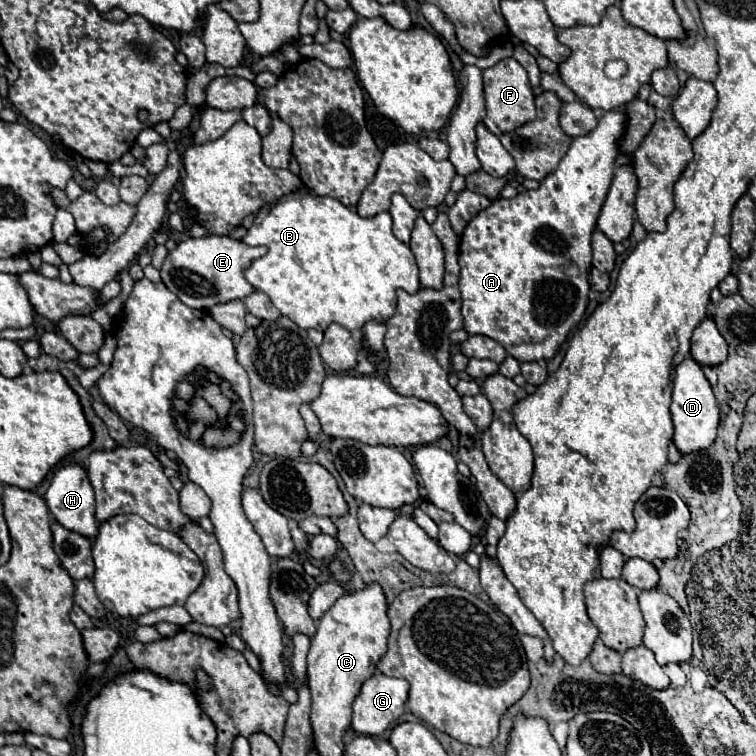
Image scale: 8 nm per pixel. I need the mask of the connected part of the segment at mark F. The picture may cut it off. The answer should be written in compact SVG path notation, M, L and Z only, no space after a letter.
M513 57L501 59L497 65L485 69L483 83L485 83L485 103L487 103L487 115L483 123L497 137L535 119L535 97L527 79L527 71Z

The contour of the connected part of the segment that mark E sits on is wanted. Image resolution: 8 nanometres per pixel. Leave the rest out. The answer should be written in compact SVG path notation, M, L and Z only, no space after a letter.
M209 235L203 239L185 239L173 251L169 251L165 263L161 265L161 281L169 291L181 297L181 301L195 309L211 309L217 303L227 303L231 299L245 299L255 289L243 277L243 269L261 255L265 247L249 247L237 239Z

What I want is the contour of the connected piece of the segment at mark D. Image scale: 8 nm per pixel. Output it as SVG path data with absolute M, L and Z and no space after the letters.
M687 357L675 367L673 377L673 393L671 393L671 421L675 425L673 443L677 449L685 453L693 453L705 447L711 447L717 437L717 425L719 425L719 407L713 395L713 389L703 373L703 367L693 359Z

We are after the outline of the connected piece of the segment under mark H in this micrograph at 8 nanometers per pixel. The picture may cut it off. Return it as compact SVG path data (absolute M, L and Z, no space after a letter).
M71 463L71 465L63 465L55 471L53 481L45 493L45 501L47 507L51 511L51 515L63 525L69 527L71 531L77 531L89 539L93 539L97 535L97 521L95 521L95 495L93 495L93 487L91 481L87 477L87 471L79 465L79 463Z

